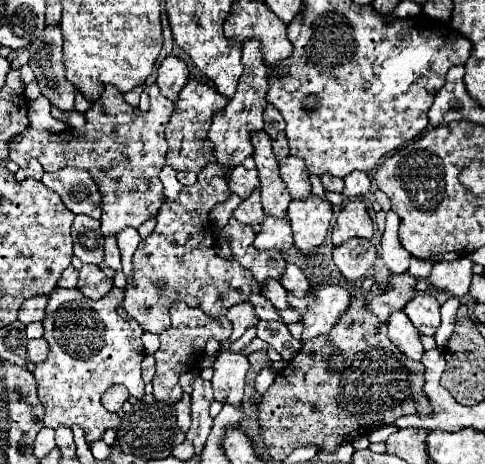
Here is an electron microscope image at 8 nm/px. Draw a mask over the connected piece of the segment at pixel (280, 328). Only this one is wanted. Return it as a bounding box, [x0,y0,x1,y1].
[257,321,301,361]

